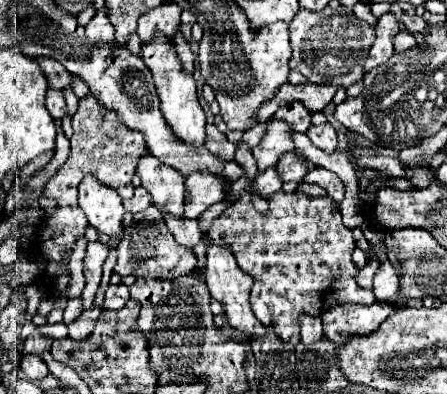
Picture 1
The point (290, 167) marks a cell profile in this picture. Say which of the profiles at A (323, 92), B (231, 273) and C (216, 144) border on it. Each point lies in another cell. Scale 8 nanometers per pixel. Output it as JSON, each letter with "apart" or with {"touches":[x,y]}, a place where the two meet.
{"A":"apart","B":"apart","C":"apart"}

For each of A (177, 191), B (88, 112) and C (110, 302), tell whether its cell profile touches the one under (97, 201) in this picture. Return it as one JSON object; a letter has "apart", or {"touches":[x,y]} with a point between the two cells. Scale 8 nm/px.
{"A":"apart","B":{"touches":[102,183]},"C":"apart"}

